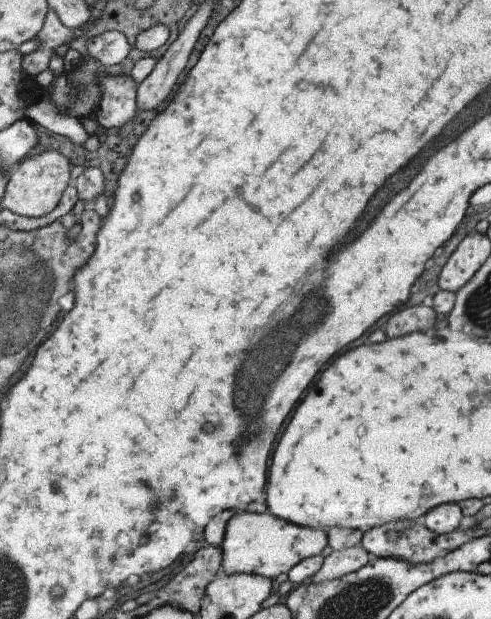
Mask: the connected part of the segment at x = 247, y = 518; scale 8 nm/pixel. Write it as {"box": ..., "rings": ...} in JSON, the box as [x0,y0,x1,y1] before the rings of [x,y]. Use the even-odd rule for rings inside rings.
{"box":[222,511,328,579],"rings":[[[269,511],[241,512],[231,517],[226,525],[222,549],[222,569],[226,574],[257,574],[275,579],[302,559],[317,555],[328,545],[328,532],[291,524]]]}

